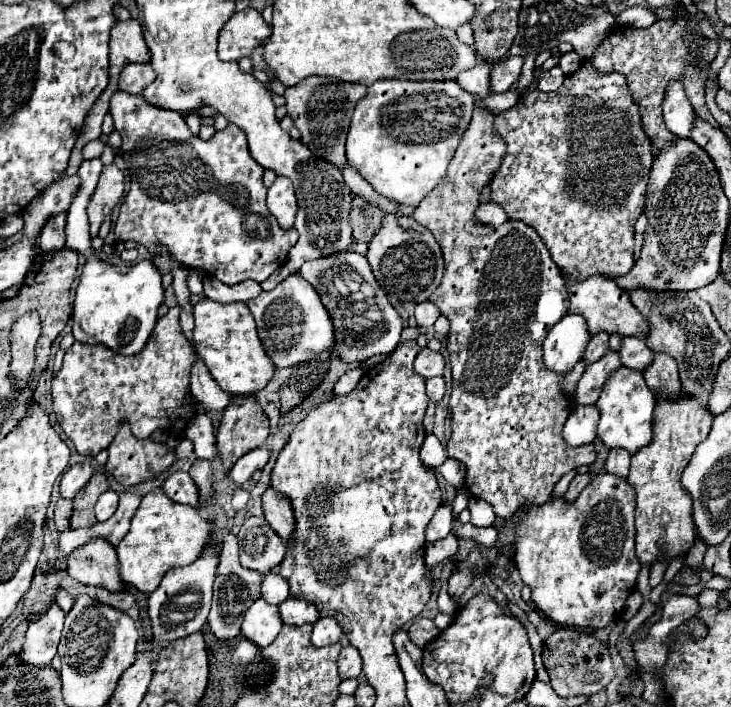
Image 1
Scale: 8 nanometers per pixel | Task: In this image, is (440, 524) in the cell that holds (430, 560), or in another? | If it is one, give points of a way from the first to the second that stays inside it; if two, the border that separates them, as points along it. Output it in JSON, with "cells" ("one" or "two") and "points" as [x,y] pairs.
{"cells":"two","points":[[426,543],[433,543],[437,540],[445,539],[452,532]]}

